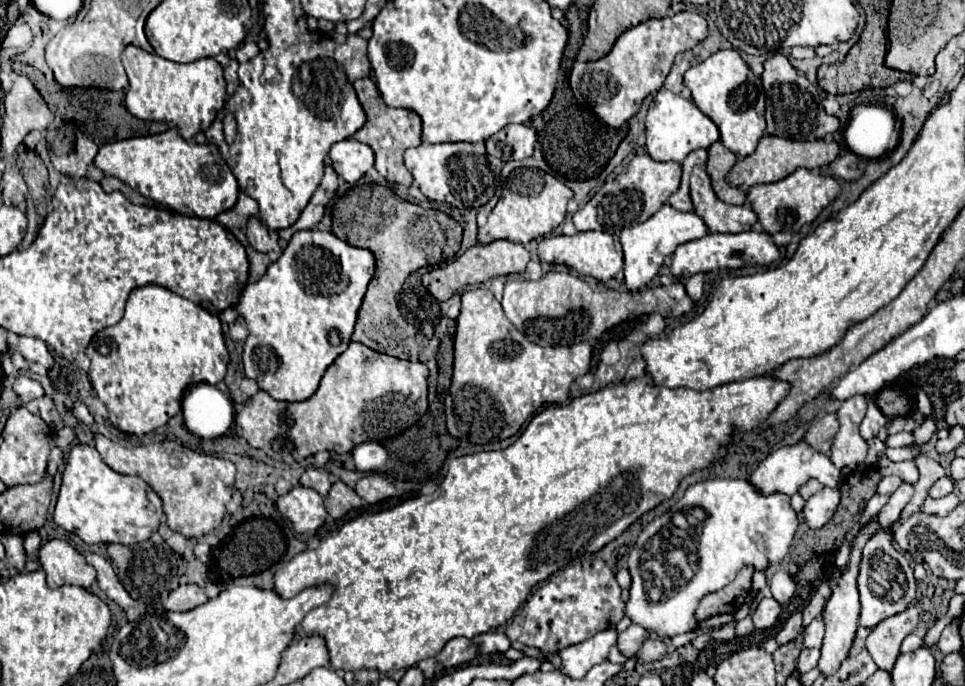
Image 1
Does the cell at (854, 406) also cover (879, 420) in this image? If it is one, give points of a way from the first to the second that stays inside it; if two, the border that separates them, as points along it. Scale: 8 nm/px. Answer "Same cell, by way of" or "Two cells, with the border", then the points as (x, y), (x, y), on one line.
Two cells, with the border (867, 442), (865, 441), (865, 439), (863, 439), (863, 437), (861, 437), (860, 424), (862, 423), (865, 413), (867, 412), (868, 402)

